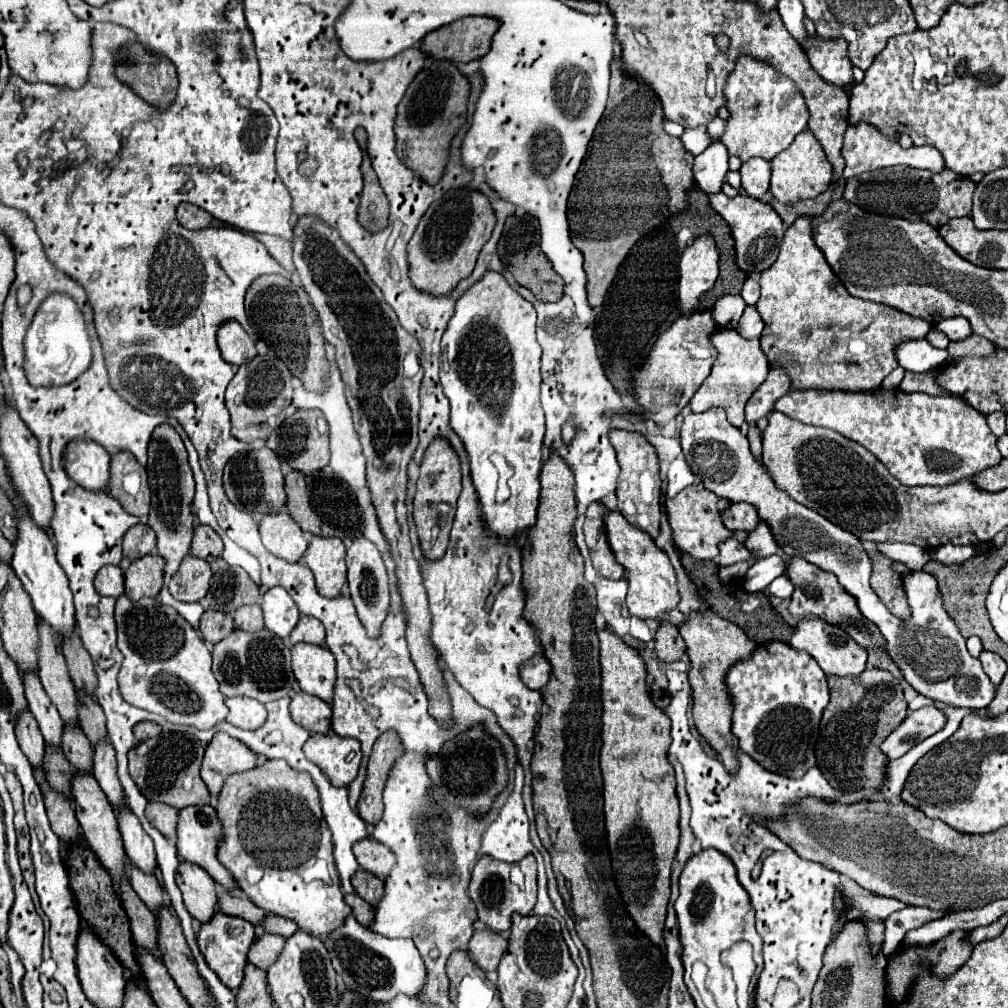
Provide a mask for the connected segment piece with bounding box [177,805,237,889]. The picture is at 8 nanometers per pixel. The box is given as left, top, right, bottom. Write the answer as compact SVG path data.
M191 805L191 807L183 807L179 811L179 823L177 823L177 851L179 851L179 857L203 867L225 889L237 889L235 879L217 859L217 847L219 847L221 833L223 833L223 827L221 827L221 823L217 819L217 813L211 805Z

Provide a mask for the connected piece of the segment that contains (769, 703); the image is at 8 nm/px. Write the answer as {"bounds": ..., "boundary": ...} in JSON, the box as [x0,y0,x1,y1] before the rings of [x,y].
{"bounds":[725,641,829,779],"boundary":[[[783,641],[761,643],[749,659],[737,661],[727,671],[725,685],[733,699],[731,731],[739,739],[739,749],[767,771],[791,779],[803,777],[815,765],[819,721],[829,703],[827,677],[817,661]]]}

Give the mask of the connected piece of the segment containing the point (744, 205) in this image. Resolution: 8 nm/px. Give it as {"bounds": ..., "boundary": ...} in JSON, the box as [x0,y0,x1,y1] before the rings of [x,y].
{"bounds":[709,193,785,275],"boundary":[[[717,193],[717,195],[709,195],[709,199],[711,199],[713,209],[731,227],[731,235],[735,239],[735,263],[737,263],[737,267],[747,275],[761,273],[761,271],[769,269],[779,255],[779,245],[781,245],[783,235],[785,235],[785,225],[781,221],[781,217],[775,213],[775,209],[769,203],[757,201],[745,193],[737,195],[735,199],[729,199],[727,195]]]}

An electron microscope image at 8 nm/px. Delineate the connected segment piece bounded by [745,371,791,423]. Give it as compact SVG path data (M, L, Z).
M769 371L767 379L757 387L757 391L747 401L747 407L745 407L747 423L767 417L773 409L773 403L789 389L791 389L791 379L787 379L785 371Z

